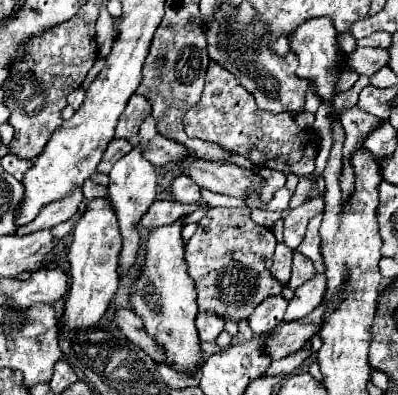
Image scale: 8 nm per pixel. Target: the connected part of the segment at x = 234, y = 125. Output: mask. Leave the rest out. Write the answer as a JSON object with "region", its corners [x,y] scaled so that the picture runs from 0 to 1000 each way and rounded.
{"region":[[[530,157],[520,172],[505,253],[465,289],[460,324],[477,349],[535,362],[575,359],[578,385],[631,400],[631,410],[651,425],[686,425],[711,435],[716,446],[741,441],[751,451],[761,446],[776,451],[786,461],[786,481],[771,501],[812,496],[817,486],[812,451],[786,446],[791,395],[796,395],[789,387],[799,387],[804,365],[802,354],[791,354],[799,344],[789,337],[769,337],[776,334],[771,327],[751,324],[726,284],[681,289],[681,284],[646,278],[636,243],[626,243],[601,218],[585,187],[575,187],[570,177],[555,177],[555,167],[545,167],[540,157]]]}

